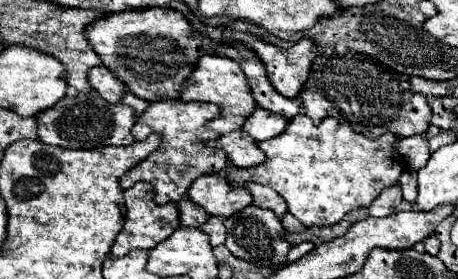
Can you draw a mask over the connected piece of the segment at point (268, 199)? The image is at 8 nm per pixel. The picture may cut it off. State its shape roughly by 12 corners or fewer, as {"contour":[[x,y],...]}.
{"contour":[[234,183],[252,191],[252,203],[272,209],[278,217],[288,211],[284,199],[270,187]]}

